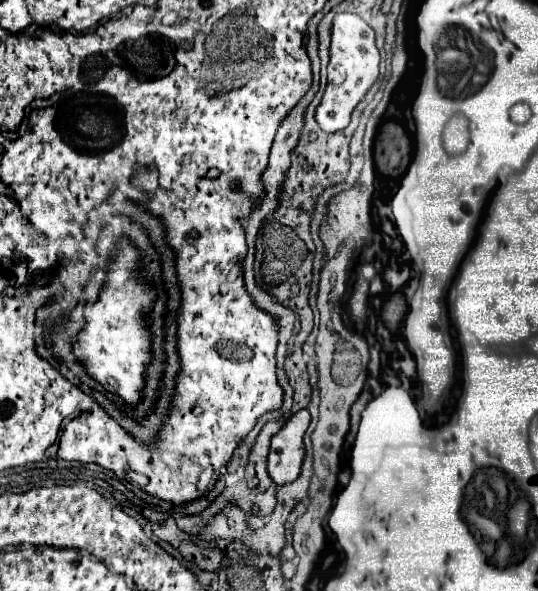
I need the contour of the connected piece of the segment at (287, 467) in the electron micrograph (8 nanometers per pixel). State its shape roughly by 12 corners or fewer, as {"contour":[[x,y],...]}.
{"contour":[[300,410],[274,434],[268,474],[282,486],[298,478],[302,436],[310,424]]}

